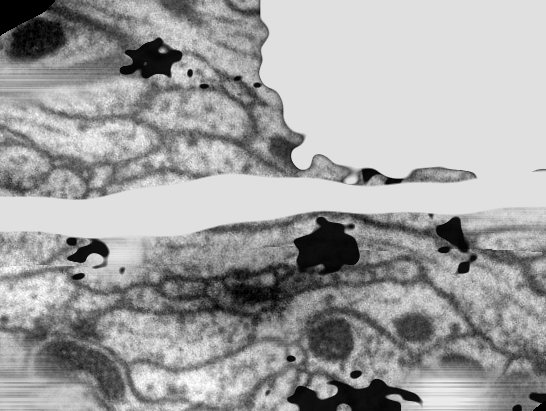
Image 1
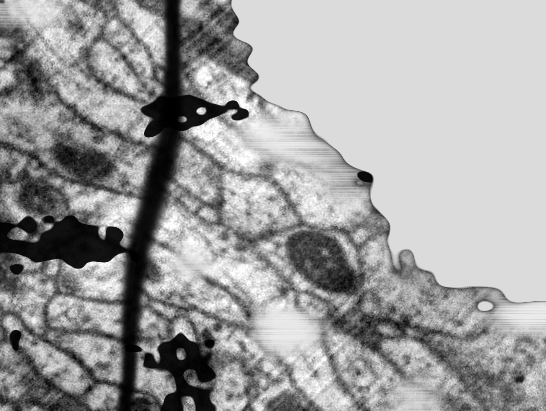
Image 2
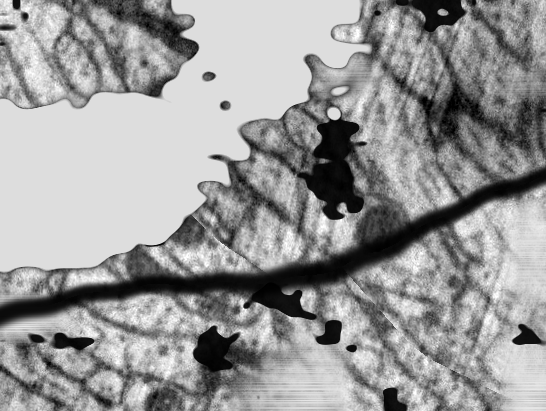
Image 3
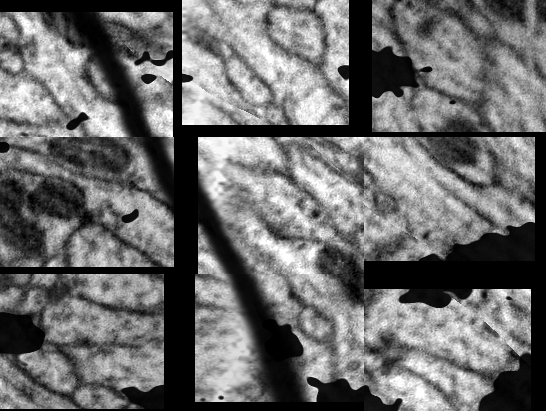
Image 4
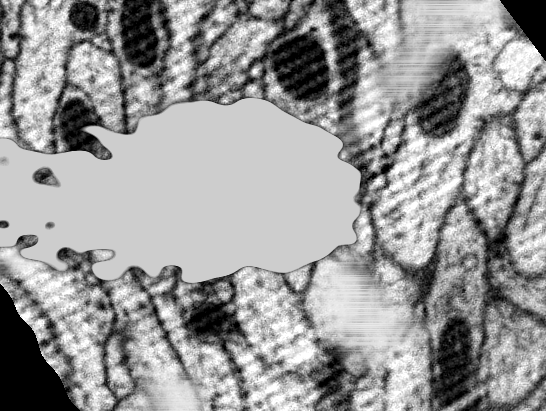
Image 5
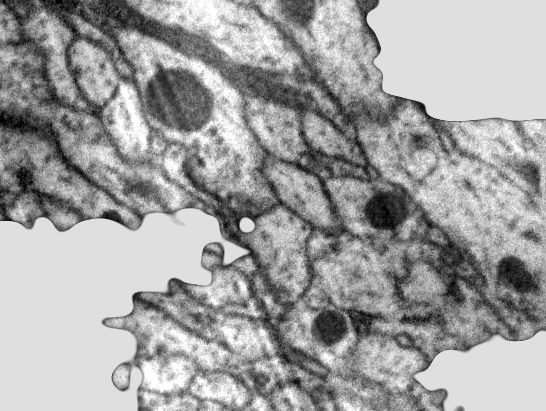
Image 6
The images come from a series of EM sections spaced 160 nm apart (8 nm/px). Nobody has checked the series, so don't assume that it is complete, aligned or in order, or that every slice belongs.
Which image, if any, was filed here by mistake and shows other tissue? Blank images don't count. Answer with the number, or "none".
none

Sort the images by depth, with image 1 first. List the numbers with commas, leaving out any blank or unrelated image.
1, 4, 2, 3, 6, 5

